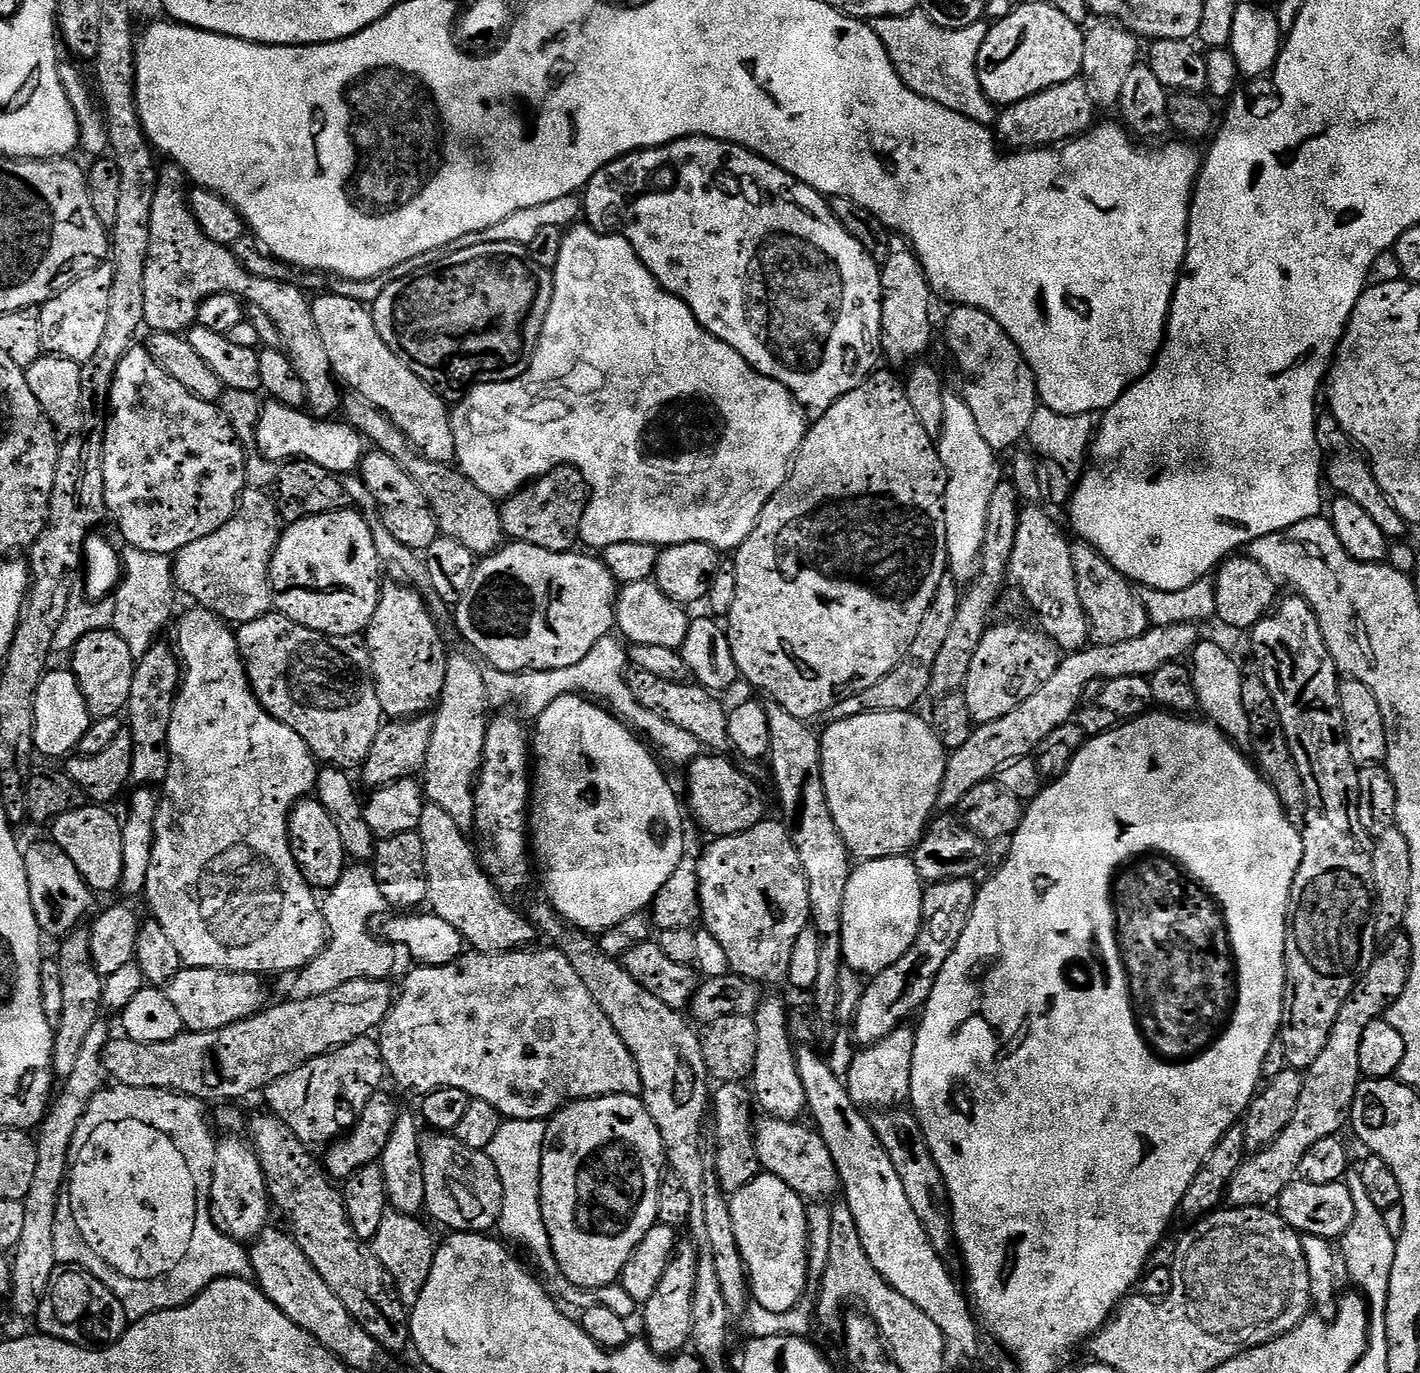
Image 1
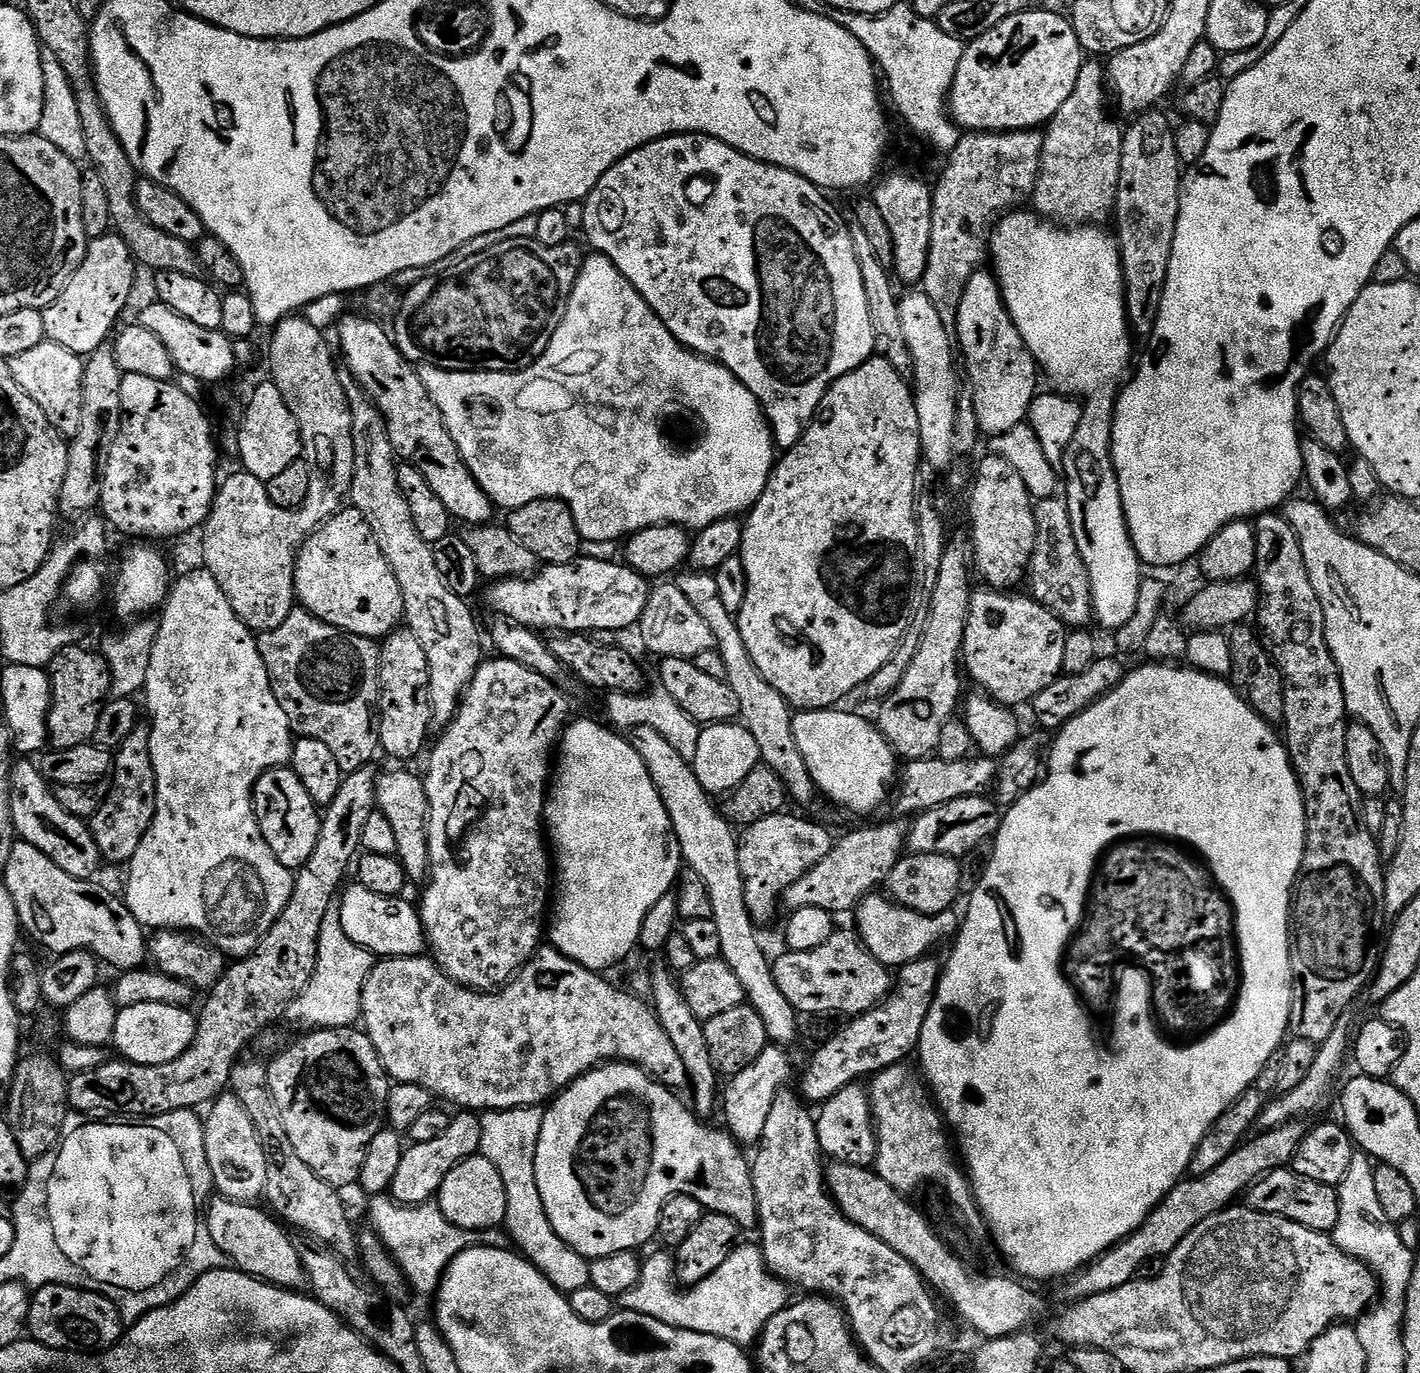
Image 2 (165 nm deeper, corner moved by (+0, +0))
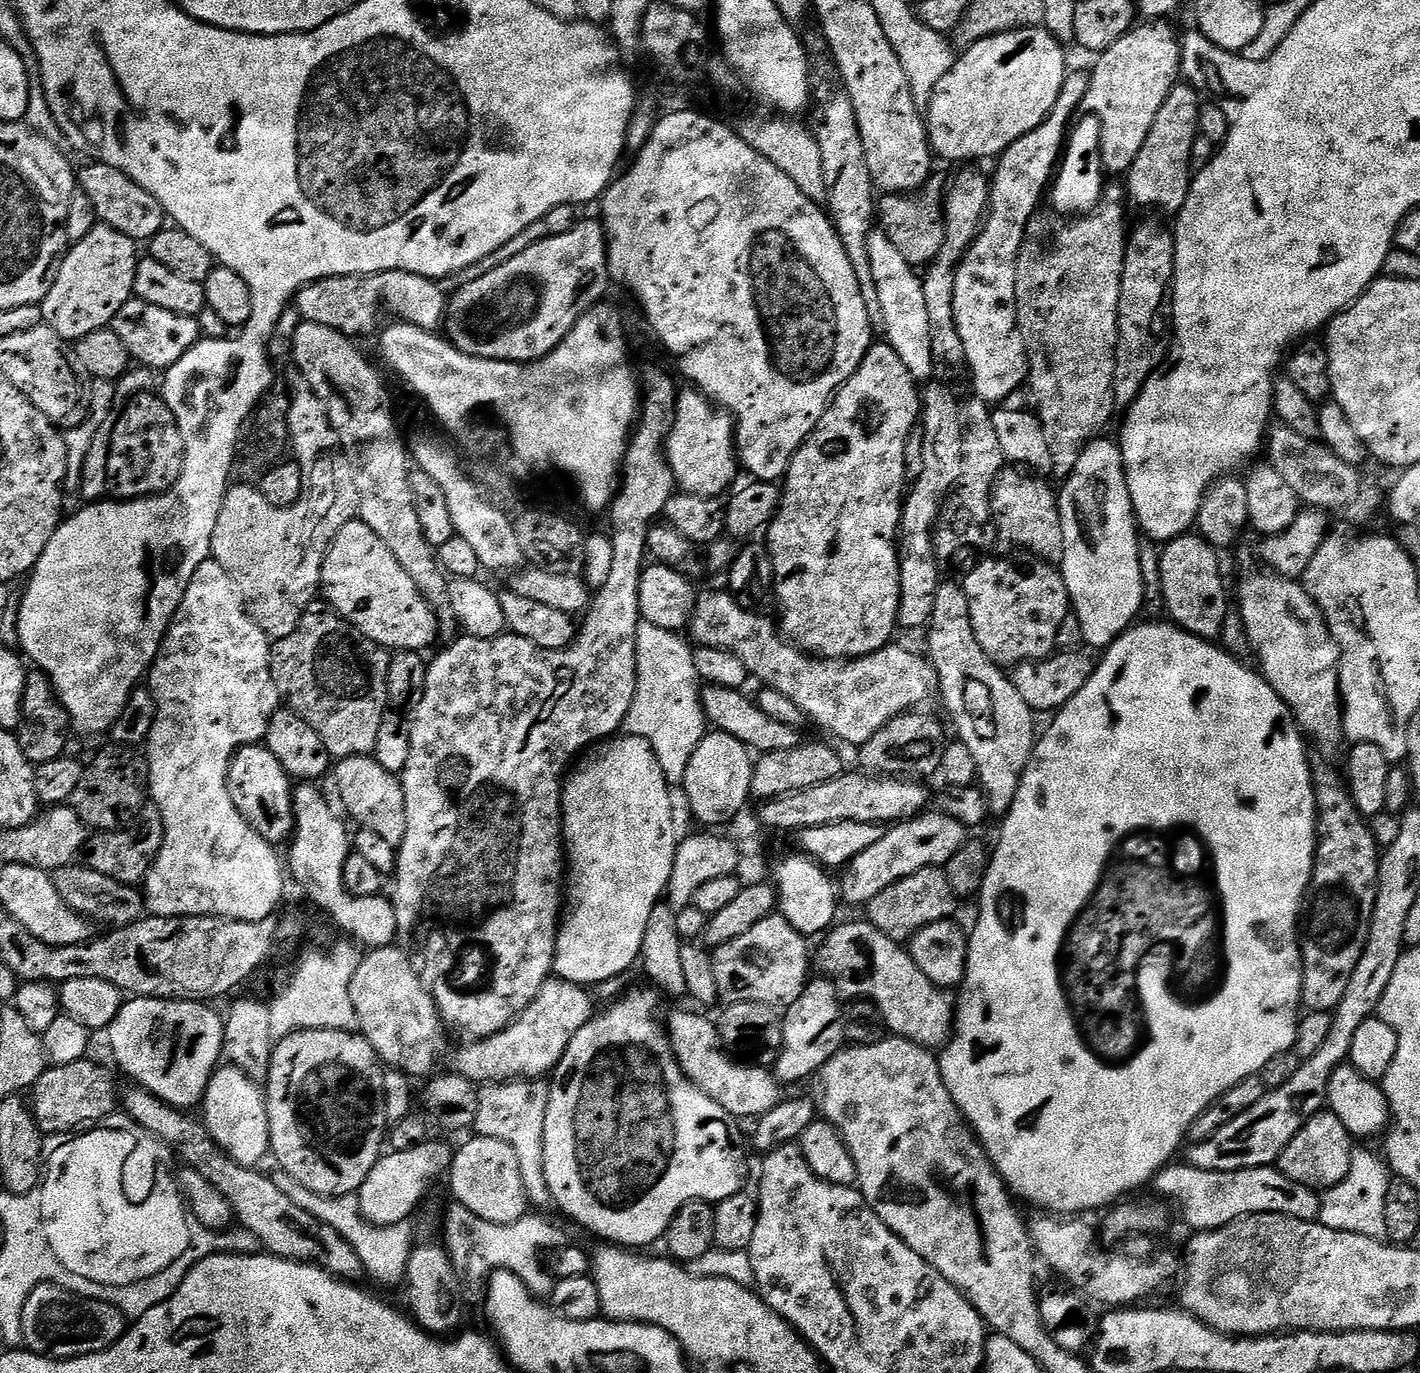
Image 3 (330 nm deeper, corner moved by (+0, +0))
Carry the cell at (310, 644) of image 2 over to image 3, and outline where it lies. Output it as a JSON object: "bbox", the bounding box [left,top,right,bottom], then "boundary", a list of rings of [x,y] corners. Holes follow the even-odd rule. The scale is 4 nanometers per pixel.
{"bbox":[272,610,389,758],"boundary":[[[309,610],[298,622],[298,630],[286,638],[275,641],[272,646],[272,677],[278,686],[283,703],[296,712],[314,730],[333,758],[345,756],[372,756],[378,742],[378,730],[388,707],[388,661],[389,649],[366,638],[348,620],[331,610]]]}

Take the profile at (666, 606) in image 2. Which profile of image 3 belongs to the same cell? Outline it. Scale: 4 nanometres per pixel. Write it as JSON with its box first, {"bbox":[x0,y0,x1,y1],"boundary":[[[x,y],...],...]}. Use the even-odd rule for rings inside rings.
{"bbox":[690,590,940,746],"boundary":[[[727,590],[721,592],[701,591],[696,598],[696,609],[690,625],[690,640],[693,645],[702,648],[721,648],[732,652],[748,667],[749,677],[761,680],[764,688],[778,690],[778,694],[786,694],[794,706],[804,711],[809,721],[813,720],[820,728],[825,728],[832,736],[845,740],[848,744],[859,746],[870,742],[878,730],[882,730],[895,716],[911,712],[924,706],[928,699],[937,695],[940,679],[932,669],[931,660],[911,652],[908,648],[899,648],[896,642],[887,648],[878,650],[869,656],[860,656],[856,660],[825,660],[819,656],[804,652],[782,635],[775,623],[768,621],[767,615],[751,612],[733,598]]]}

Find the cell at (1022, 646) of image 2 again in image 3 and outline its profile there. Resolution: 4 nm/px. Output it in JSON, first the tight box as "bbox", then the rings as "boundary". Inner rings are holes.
{"bbox":[962,560,1070,666],"boundary":[[[984,560],[962,580],[964,593],[970,602],[974,638],[978,638],[978,646],[986,650],[989,658],[1001,666],[1030,664],[1033,660],[1048,659],[1057,651],[1058,630],[1070,613],[1063,575],[1051,563],[1032,563],[1036,564]]]}

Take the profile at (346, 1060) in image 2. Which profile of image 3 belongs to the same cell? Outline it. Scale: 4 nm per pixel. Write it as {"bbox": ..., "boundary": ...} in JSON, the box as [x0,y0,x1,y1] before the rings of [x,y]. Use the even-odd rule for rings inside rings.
{"bbox":[266,1028,390,1196],"boundary":[[[305,1028],[302,1032],[295,1032],[277,1043],[272,1051],[272,1061],[266,1081],[266,1099],[268,1101],[268,1121],[270,1122],[270,1152],[278,1163],[278,1168],[290,1174],[297,1182],[302,1182],[306,1190],[319,1196],[350,1196],[359,1193],[362,1182],[366,1182],[366,1174],[374,1170],[379,1162],[382,1149],[386,1144],[386,1133],[390,1125],[386,1114],[386,1098],[384,1097],[384,1073],[382,1061],[377,1056],[374,1046],[365,1036],[356,1030],[341,1030],[338,1028]]]}

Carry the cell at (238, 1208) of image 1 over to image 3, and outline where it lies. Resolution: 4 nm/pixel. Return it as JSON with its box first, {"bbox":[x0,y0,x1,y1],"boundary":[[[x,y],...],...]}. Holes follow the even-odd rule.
{"bbox":[202,1067,270,1168],"boundary":[[[217,1067],[208,1083],[208,1089],[202,1101],[203,1108],[202,1119],[208,1127],[208,1134],[222,1151],[230,1154],[230,1158],[234,1158],[234,1162],[238,1162],[247,1168],[263,1165],[264,1155],[267,1157],[270,1152],[270,1122],[268,1121],[266,1092],[257,1081],[252,1080],[238,1068]]]}

